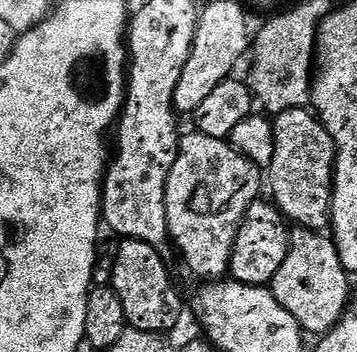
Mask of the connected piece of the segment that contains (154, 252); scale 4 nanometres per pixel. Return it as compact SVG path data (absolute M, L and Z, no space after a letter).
M134 238L122 241L113 258L113 291L123 300L126 323L134 330L170 332L181 318L181 298L173 287L173 278L165 267L162 251Z

